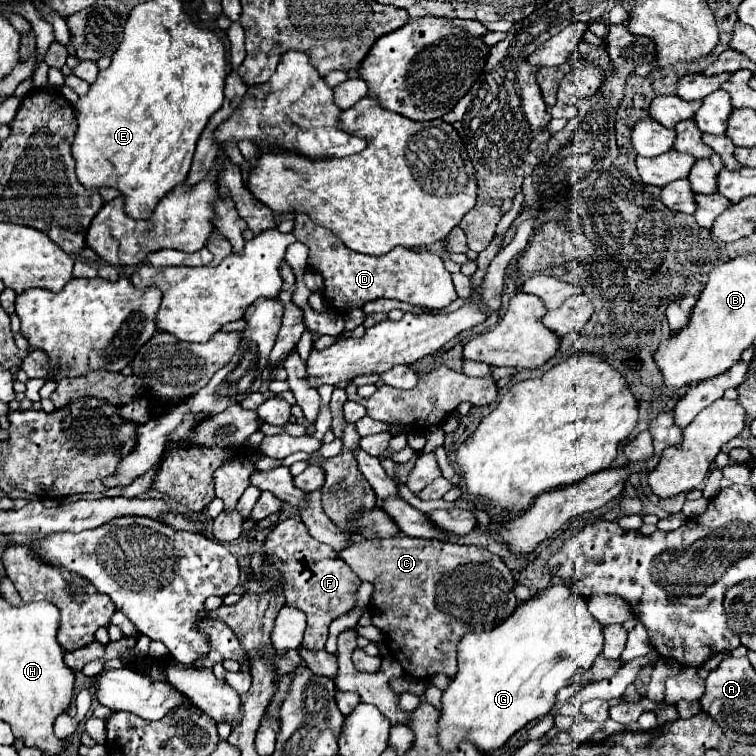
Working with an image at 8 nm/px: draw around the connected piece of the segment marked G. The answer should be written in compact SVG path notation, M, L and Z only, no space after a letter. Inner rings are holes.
M571 583L549 585L535 597L517 605L517 611L505 623L497 625L491 631L467 633L457 647L459 671L455 679L443 693L443 711L441 711L441 733L439 743L443 751L449 755L461 741L471 741L479 751L491 753L505 745L505 741L525 727L529 721L541 719L555 705L555 693L569 685L569 679L579 677L587 669L591 669L593 661L601 655L601 647L605 637L601 635L601 627L589 609L585 607L585 597L579 595Z

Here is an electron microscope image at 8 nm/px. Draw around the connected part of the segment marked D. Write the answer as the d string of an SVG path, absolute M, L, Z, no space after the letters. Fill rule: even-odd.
M297 213L293 235L309 247L309 267L319 271L325 283L323 295L327 305L339 313L361 309L367 301L375 299L397 299L411 305L427 309L445 309L451 301L457 299L451 273L443 267L439 255L429 251L415 251L405 247L395 247L385 255L373 257L347 249L329 229L313 223L305 213Z

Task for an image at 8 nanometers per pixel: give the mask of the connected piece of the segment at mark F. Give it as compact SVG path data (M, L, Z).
M295 517L275 525L269 531L261 549L265 551L267 563L273 563L275 567L281 565L279 587L283 585L285 603L301 609L307 615L307 629L301 647L311 651L323 649L331 621L347 615L355 607L361 579L357 579L353 571L349 571L347 563L341 563L341 559L335 557L331 547L313 539L309 531L305 531L305 523L297 521Z

